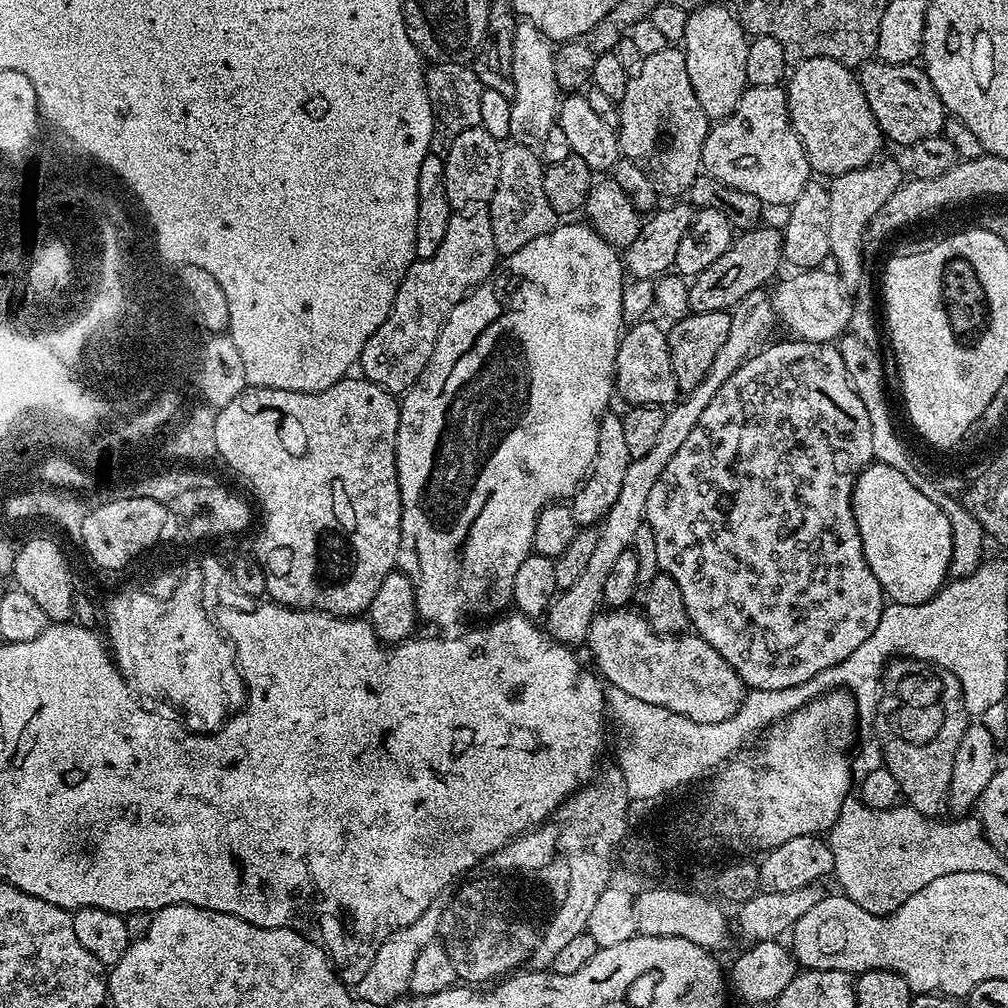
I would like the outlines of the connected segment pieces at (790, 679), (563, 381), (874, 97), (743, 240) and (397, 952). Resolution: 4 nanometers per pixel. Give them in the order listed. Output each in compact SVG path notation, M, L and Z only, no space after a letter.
M787 339L777 344L765 343L751 353L744 364L738 366L730 378L726 378L726 382L722 382L722 388L718 394L714 394L714 398L710 398L710 404L706 410L702 410L702 418L698 418L698 424L694 430L690 430L686 442L682 442L678 454L674 454L674 458L666 462L666 470L658 474L658 482L654 482L650 489L644 511L645 521L654 534L654 546L658 546L660 571L678 582L682 602L686 602L688 623L695 635L710 642L710 646L714 646L714 650L726 658L745 689L758 692L798 686L822 674L822 670L850 658L850 654L854 654L854 650L858 650L858 646L862 646L862 642L874 634L874 626L878 626L886 603L882 586L878 578L874 578L864 557L862 538L852 509L852 487L856 485L856 477L874 460L870 414L852 386L846 362L842 362L842 354L835 343Z
M560 222L554 231L542 234L542 238L534 238L534 242L526 242L522 250L503 257L492 275L472 289L444 319L434 354L430 354L430 362L426 362L422 374L418 374L414 386L403 393L396 431L396 477L402 502L400 549L396 562L399 571L404 572L414 586L416 611L421 621L437 620L440 624L448 624L463 616L492 618L503 613L507 609L504 607L509 607L514 574L518 574L518 566L522 566L524 559L532 552L534 522L538 514L550 503L571 498L583 484L594 462L594 454L598 450L600 417L609 411L611 404L608 403L614 400L616 351L622 335L622 294L625 283L626 273L621 253L611 248L591 224Z
M874 58L861 65L858 79L871 113L889 143L894 142L901 148L907 148L923 138L943 133L948 115L941 96L921 67L914 64L890 64Z
M764 227L741 231L733 239L726 254L722 254L722 258L714 258L714 262L710 262L710 266L706 266L706 270L699 272L689 283L688 306L692 312L728 312L738 302L742 302L746 294L759 292L765 287L763 284L771 285L777 279L776 271L784 264L784 233L779 227Z
M443 895L434 897L420 918L414 918L414 922L410 922L405 928L388 935L386 942L378 946L374 962L370 962L370 970L366 970L362 982L354 986L355 999L374 1002L378 1006L391 1006L408 992L410 973L414 970L414 961L418 958L419 951L422 950L422 946L433 943L440 935L440 919L445 903Z

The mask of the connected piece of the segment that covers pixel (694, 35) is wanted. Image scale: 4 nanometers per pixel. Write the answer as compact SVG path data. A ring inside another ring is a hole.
M704 2L688 13L686 34L682 41L686 74L690 74L690 86L694 86L694 94L698 94L698 102L709 121L725 120L738 106L745 88L749 87L746 78L748 41L737 13L735 16L720 4Z

